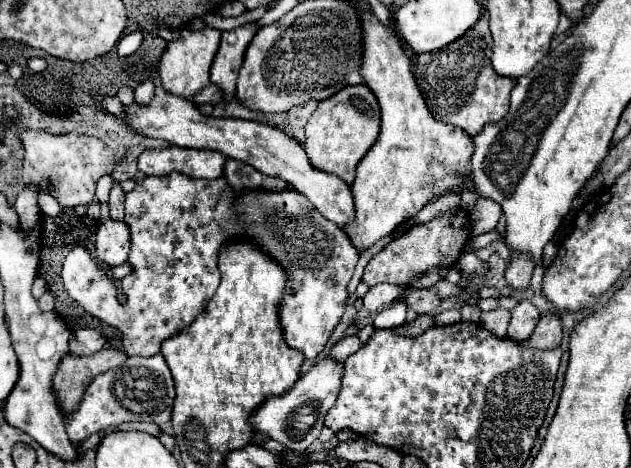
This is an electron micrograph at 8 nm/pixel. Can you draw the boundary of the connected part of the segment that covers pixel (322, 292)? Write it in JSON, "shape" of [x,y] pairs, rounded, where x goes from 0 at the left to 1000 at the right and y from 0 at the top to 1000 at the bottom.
{"shape":[[[281,368],[255,380],[233,376],[230,385],[217,389],[198,423],[198,474],[208,491],[204,560],[211,564],[211,581],[185,598],[185,637],[179,637],[179,645],[173,645],[173,611],[154,611],[154,560],[128,521],[113,530],[113,538],[103,547],[97,594],[109,632],[122,650],[128,650],[144,675],[192,705],[195,748],[204,761],[246,761],[261,722],[284,714],[296,692],[303,692],[328,654],[341,611],[347,607],[347,530],[366,509],[395,509],[455,577],[458,611],[452,615],[452,637],[442,662],[448,716],[456,739],[480,752],[483,769],[499,769],[512,752],[547,662],[553,632],[550,607],[569,556],[569,538],[550,513],[550,500],[534,479],[512,466],[480,415],[464,406],[445,415],[388,410],[385,419],[369,423],[357,380],[309,385]]]}

